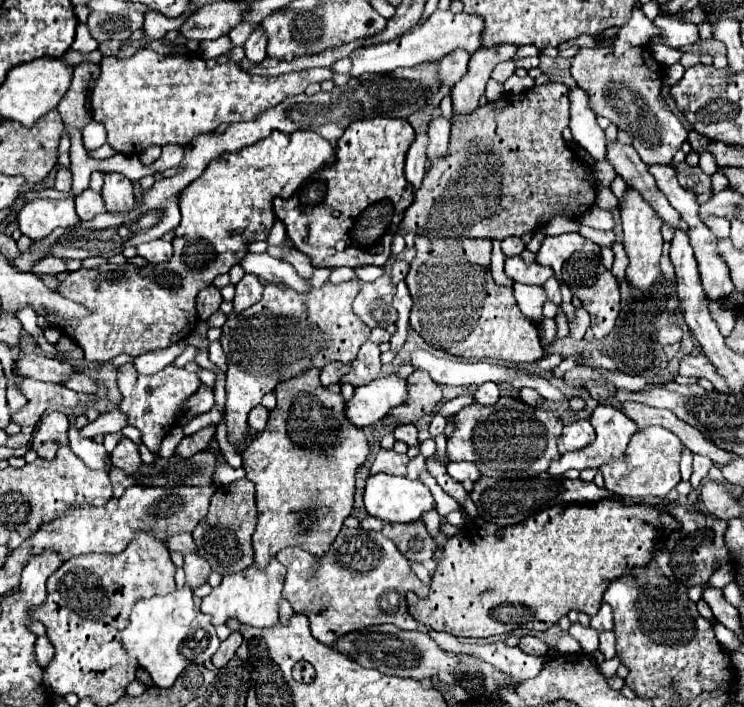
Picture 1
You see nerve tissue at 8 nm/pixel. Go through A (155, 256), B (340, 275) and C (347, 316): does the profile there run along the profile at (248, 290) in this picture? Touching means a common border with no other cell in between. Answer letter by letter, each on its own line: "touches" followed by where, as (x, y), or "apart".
A: apart
B: apart
C: touches (254, 304)

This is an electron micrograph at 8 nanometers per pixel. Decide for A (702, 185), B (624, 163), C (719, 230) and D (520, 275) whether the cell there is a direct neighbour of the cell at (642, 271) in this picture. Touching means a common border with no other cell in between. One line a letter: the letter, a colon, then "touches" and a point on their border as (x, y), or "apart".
A: apart
B: touches (647, 201)
C: apart
D: apart

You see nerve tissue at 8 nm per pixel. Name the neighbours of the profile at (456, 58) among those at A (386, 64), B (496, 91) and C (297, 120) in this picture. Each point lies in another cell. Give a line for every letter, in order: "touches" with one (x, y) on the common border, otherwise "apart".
A: touches (455, 50)
B: apart
C: touches (438, 74)

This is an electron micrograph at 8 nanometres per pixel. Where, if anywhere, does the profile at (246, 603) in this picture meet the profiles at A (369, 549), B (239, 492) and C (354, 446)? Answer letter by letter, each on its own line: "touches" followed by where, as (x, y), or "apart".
A: touches (285, 575)
B: touches (239, 571)
C: touches (266, 566)

